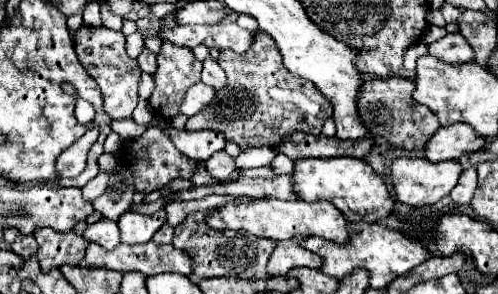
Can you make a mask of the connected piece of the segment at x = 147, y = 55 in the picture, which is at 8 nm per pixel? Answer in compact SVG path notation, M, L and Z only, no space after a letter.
M144 49L136 61L138 61L140 69L142 69L144 73L148 73L148 75L154 75L156 69L158 69L158 65L156 65L156 55L150 53L148 49Z

